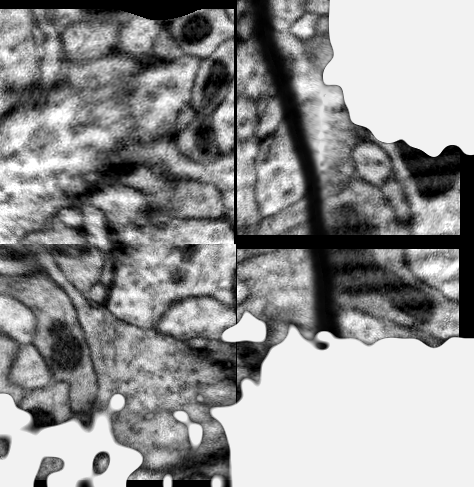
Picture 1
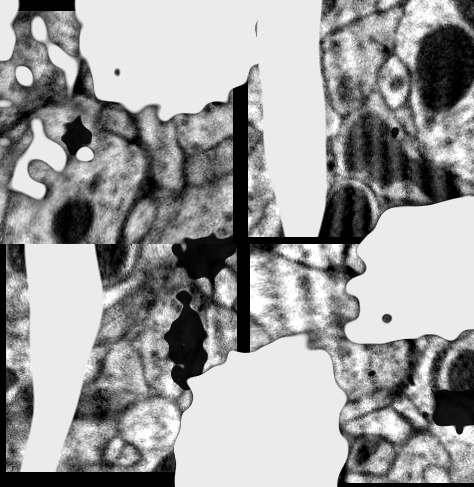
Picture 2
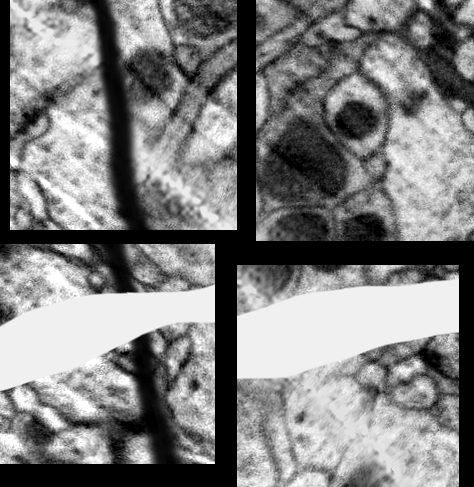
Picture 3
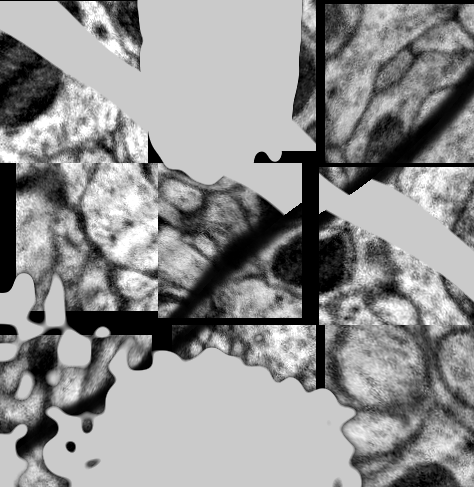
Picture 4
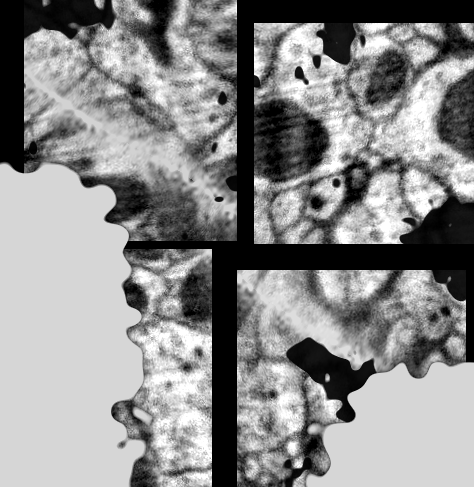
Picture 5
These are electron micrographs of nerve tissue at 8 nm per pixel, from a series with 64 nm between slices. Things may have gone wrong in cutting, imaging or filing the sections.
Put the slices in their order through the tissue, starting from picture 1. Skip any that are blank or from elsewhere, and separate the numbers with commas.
1, 2, 3, 4, 5

